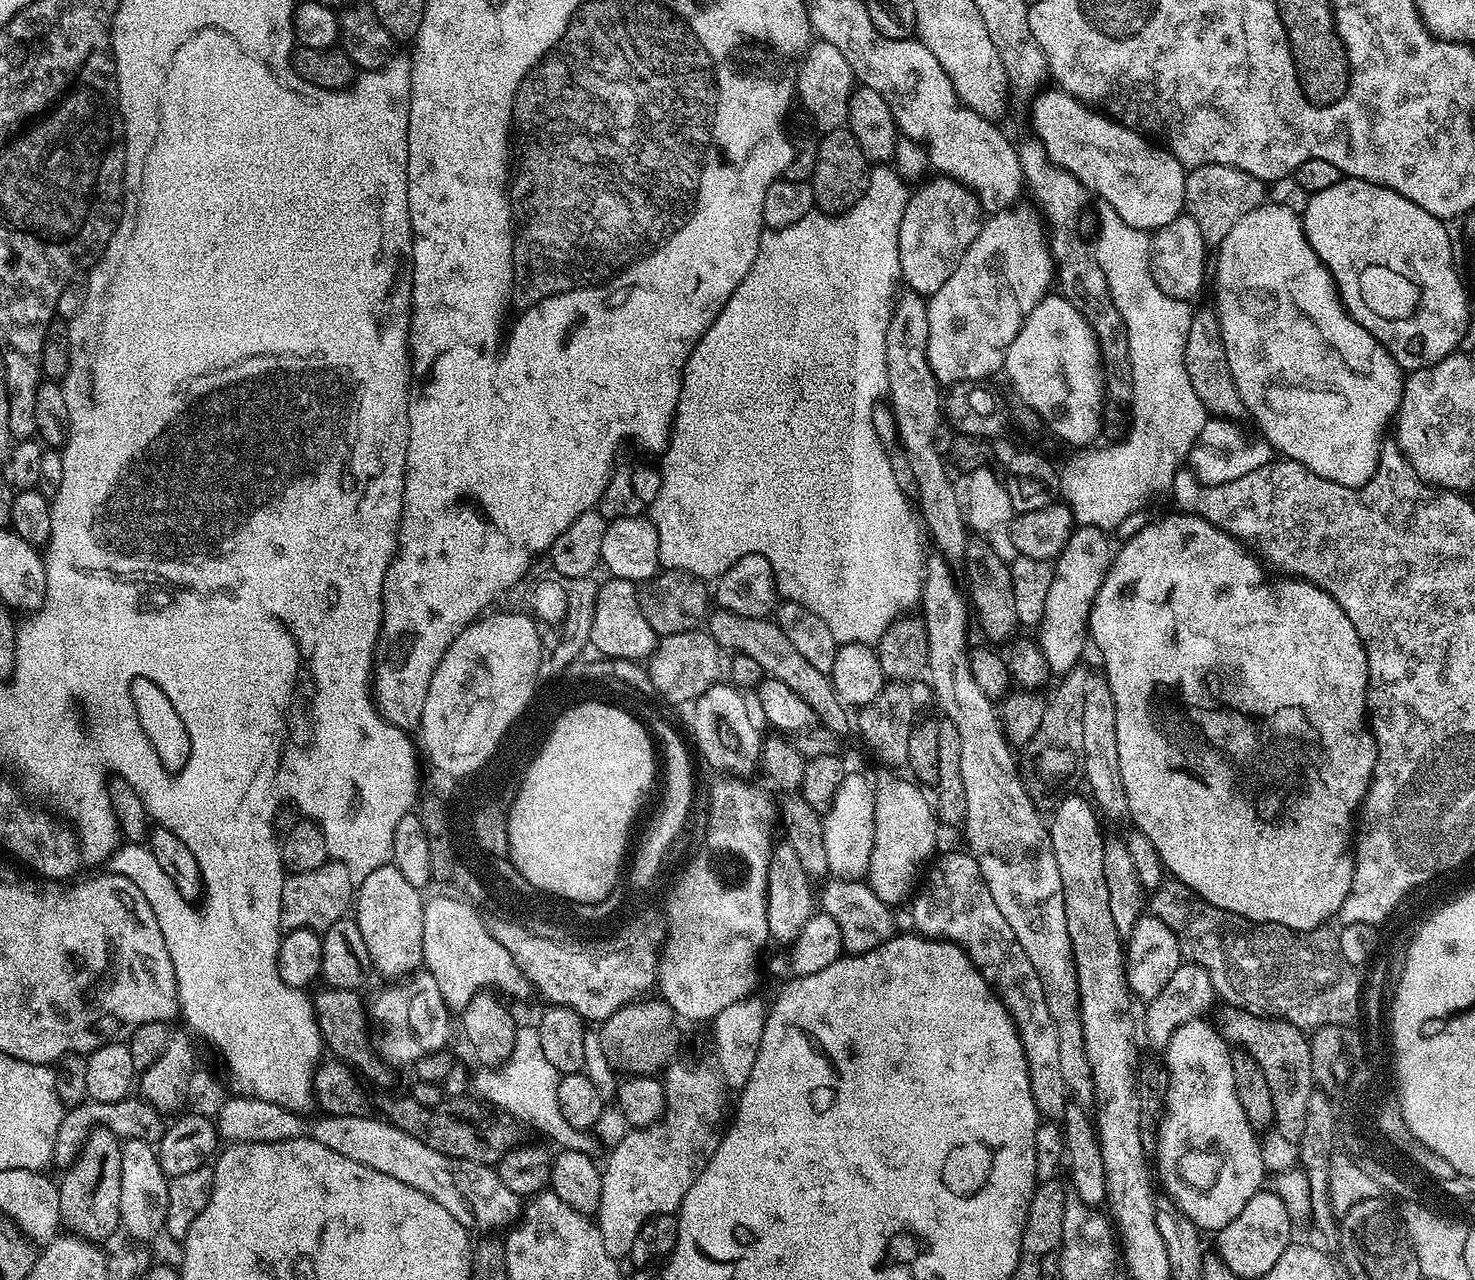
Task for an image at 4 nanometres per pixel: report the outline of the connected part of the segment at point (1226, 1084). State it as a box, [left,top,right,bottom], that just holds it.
[1154,1018,1266,1234]

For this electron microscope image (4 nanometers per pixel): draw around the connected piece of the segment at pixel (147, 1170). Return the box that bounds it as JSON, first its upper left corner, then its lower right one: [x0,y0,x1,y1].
[120,1140,168,1242]

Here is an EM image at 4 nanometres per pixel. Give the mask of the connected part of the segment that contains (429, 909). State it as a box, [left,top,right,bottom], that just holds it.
[423,898,532,1013]

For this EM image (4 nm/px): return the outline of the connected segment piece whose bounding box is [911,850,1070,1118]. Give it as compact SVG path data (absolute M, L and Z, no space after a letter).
M961 850L948 852L936 862L931 865L933 868L928 881L926 876L911 901L915 931L930 940L948 940L968 953L972 964L1006 1006L1010 1018L1016 1024L1028 1063L1030 1090L1041 1117L1063 1117L1064 1107L1070 1103L1070 1097L1067 1086L1062 1082L1058 1030L1054 1030L1054 1018L1050 1018L1046 994L1042 994L1042 982L1038 982L1034 966L1030 966L1026 950L1022 950L1018 938L1014 938L1010 922L1002 918L1002 910L998 910L994 898L990 898L990 890L982 878L976 857Z

